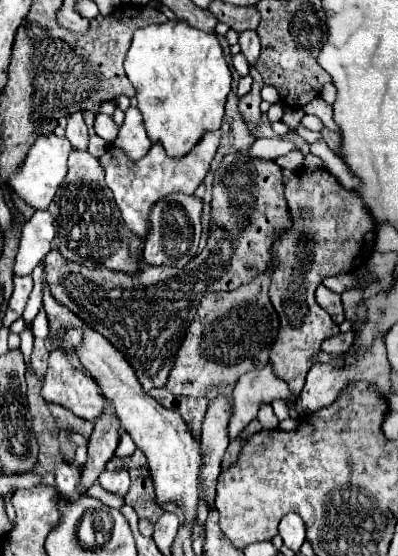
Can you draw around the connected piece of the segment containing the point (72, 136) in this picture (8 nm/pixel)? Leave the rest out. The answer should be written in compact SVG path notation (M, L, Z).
M80 111L68 117L66 139L72 143L74 149L86 149L86 143L88 143L88 127L86 127L84 117L82 117Z

